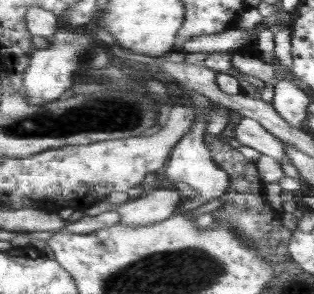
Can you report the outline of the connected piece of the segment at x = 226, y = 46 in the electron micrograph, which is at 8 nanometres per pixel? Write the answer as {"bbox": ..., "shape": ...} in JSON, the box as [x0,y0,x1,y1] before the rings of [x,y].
{"bbox":[183,29,257,53],"shape":[[[231,29],[229,32],[221,32],[220,35],[201,36],[189,40],[184,44],[183,52],[187,53],[221,53],[229,50],[237,50],[257,43],[257,35],[243,29]]]}

